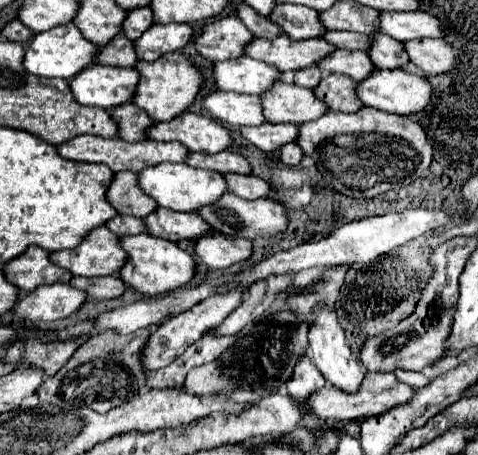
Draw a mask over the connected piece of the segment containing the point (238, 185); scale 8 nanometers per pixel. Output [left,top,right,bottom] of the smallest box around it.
[224,175,270,199]

